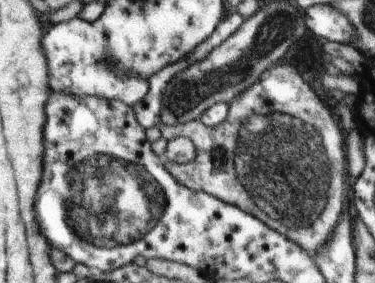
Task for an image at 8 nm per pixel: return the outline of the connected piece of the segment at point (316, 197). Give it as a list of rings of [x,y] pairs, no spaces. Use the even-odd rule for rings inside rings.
[[[289,63],[268,68],[256,83],[228,104],[227,118],[217,127],[209,127],[199,118],[178,125],[159,125],[161,138],[187,137],[194,144],[192,161],[176,163],[164,160],[178,183],[191,190],[203,191],[219,200],[251,213],[274,231],[296,242],[311,256],[323,243],[328,243],[343,214],[345,202],[345,136],[336,118],[319,102],[309,84]],[[325,130],[325,152],[321,138]]]

